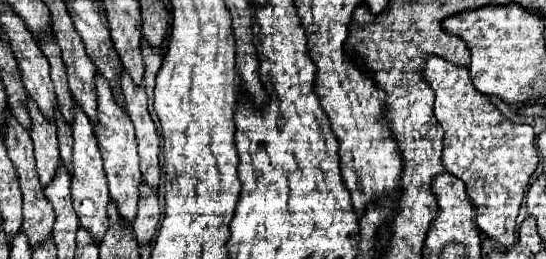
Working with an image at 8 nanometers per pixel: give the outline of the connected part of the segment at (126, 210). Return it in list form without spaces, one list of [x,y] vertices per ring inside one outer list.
[[[95,77],[95,89],[97,89],[97,125],[95,125],[95,137],[99,141],[99,149],[105,161],[105,173],[109,181],[111,199],[117,203],[119,213],[125,221],[133,221],[137,213],[137,199],[139,199],[139,183],[141,183],[141,171],[139,171],[139,157],[137,157],[137,141],[135,141],[135,129],[133,123],[123,107],[119,107],[113,99],[109,83]]]

